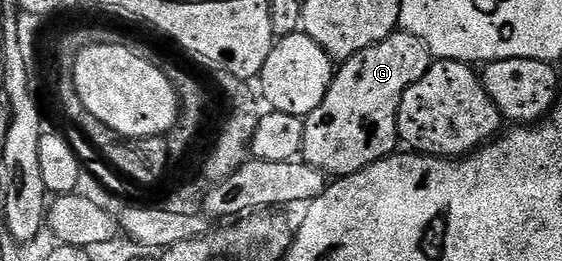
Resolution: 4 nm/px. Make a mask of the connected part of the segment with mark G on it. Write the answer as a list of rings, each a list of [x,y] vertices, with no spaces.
[[[394,32],[391,36],[387,36],[387,40],[371,44],[371,48],[363,48],[363,52],[340,63],[336,67],[327,96],[323,96],[323,104],[319,104],[319,108],[315,108],[315,112],[311,112],[305,118],[300,157],[306,164],[314,166],[326,176],[354,174],[379,160],[388,158],[399,146],[397,117],[403,92],[411,88],[415,80],[422,78],[434,61],[427,44],[423,44],[421,38],[404,32]]]

